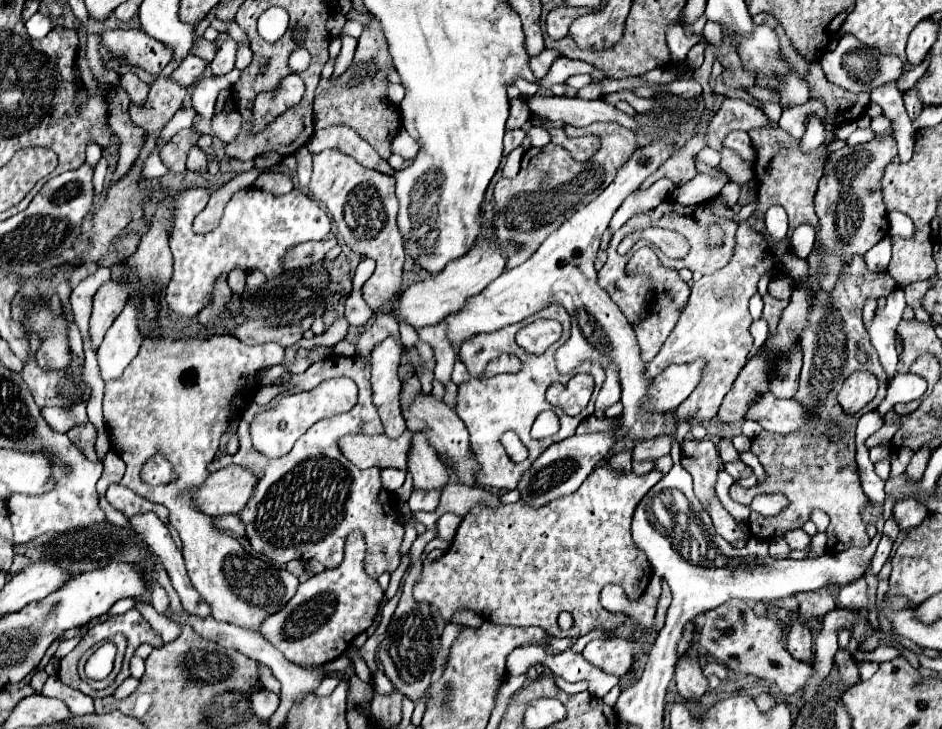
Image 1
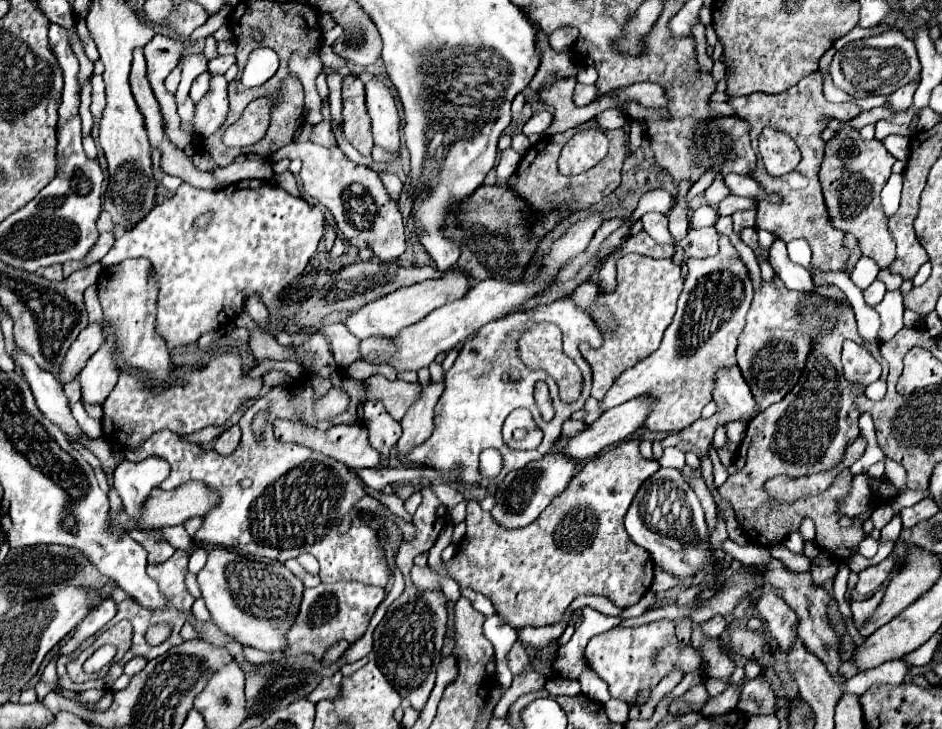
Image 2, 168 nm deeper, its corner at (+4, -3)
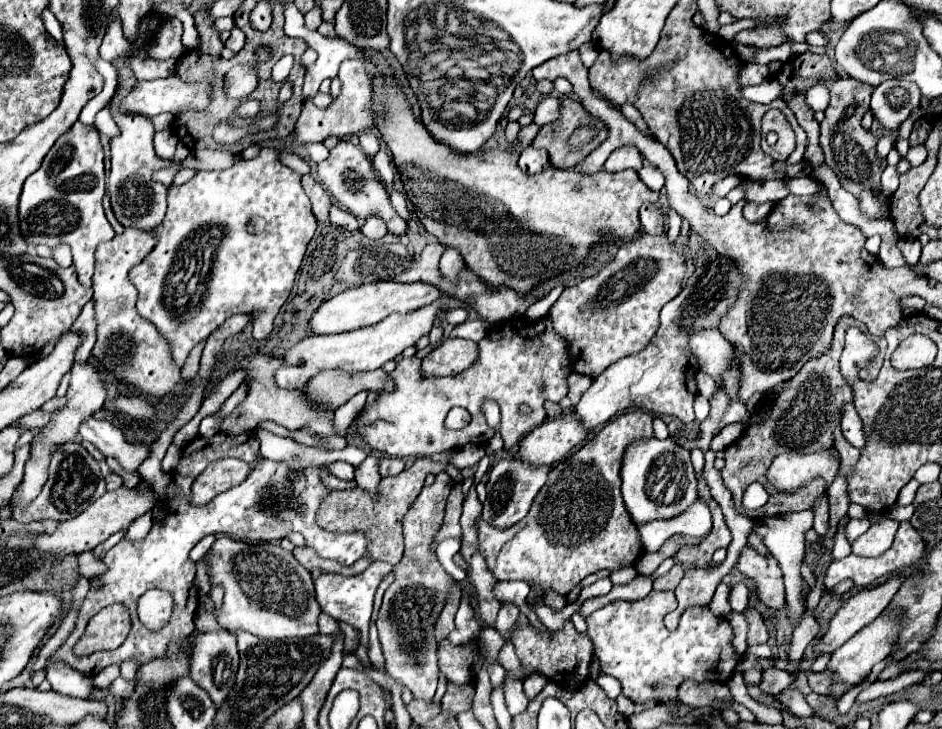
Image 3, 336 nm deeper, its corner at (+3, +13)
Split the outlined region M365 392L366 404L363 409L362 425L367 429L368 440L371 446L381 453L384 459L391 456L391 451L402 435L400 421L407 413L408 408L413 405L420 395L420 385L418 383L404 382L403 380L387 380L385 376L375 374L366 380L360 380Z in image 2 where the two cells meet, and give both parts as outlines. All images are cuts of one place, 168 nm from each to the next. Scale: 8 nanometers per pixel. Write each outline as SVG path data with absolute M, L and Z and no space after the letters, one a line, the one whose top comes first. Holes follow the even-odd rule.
M380 374L360 380L360 383L365 392L366 402L380 401L386 412L398 421L402 420L413 401L417 400L421 390L418 383L411 384L398 379L391 381Z
M380 401L366 402L362 415L362 425L367 429L369 443L384 459L388 459L402 435L400 421L394 420Z

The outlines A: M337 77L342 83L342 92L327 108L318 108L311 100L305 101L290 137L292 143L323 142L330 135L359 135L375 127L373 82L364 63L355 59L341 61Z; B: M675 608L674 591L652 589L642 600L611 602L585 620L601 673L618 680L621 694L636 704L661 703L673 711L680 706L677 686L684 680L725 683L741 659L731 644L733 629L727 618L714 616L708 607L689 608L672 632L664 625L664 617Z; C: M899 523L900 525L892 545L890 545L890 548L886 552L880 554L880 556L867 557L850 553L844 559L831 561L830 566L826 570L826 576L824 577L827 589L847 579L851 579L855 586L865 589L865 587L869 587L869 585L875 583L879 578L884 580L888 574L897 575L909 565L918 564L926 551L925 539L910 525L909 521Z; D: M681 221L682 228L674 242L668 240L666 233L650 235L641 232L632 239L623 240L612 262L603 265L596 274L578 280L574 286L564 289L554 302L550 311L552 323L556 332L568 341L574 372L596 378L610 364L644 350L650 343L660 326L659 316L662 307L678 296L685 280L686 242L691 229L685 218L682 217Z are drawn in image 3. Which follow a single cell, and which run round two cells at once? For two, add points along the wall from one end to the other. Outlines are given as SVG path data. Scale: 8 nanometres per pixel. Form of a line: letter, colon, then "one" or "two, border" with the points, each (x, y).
A: one
B: one
C: one
D: one

